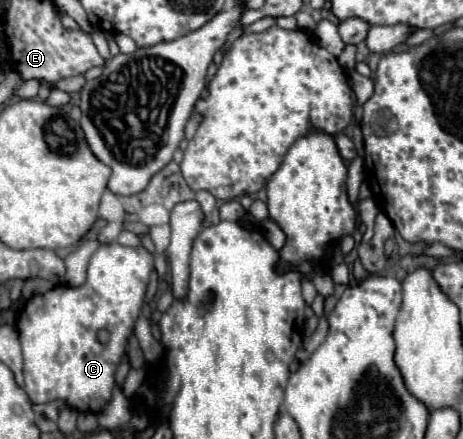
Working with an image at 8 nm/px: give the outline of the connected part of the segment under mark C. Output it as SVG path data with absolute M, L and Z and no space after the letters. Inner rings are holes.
M119 243L99 245L93 253L89 267L87 267L87 281L81 287L55 287L45 295L33 297L27 301L19 321L19 339L23 347L25 359L25 393L35 403L49 403L49 401L65 401L69 407L79 411L91 411L109 403L113 387L115 387L115 373L125 353L125 343L129 333L133 331L133 323L141 311L143 295L147 289L149 273L153 269L153 255L145 247L123 247ZM107 331L109 337L101 341L99 333Z

